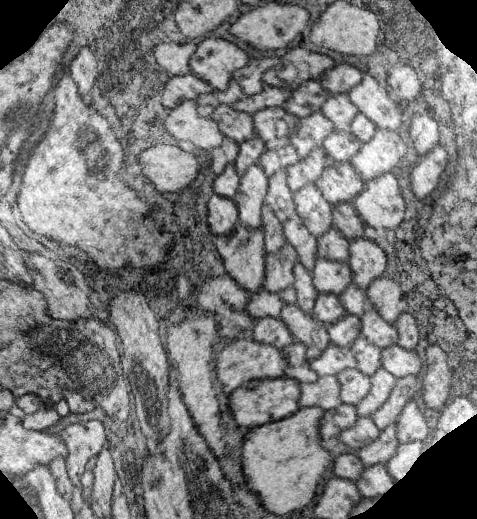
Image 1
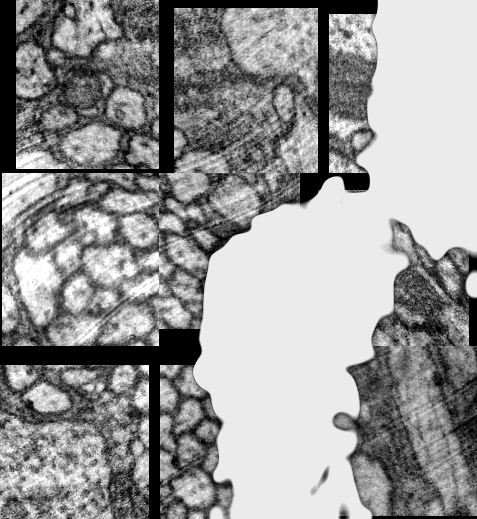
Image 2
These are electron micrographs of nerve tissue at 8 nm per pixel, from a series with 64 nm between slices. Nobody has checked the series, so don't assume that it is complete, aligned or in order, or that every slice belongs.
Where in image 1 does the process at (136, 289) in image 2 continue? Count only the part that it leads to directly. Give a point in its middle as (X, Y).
(308, 171)

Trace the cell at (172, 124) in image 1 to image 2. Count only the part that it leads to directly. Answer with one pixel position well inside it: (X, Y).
(189, 179)

